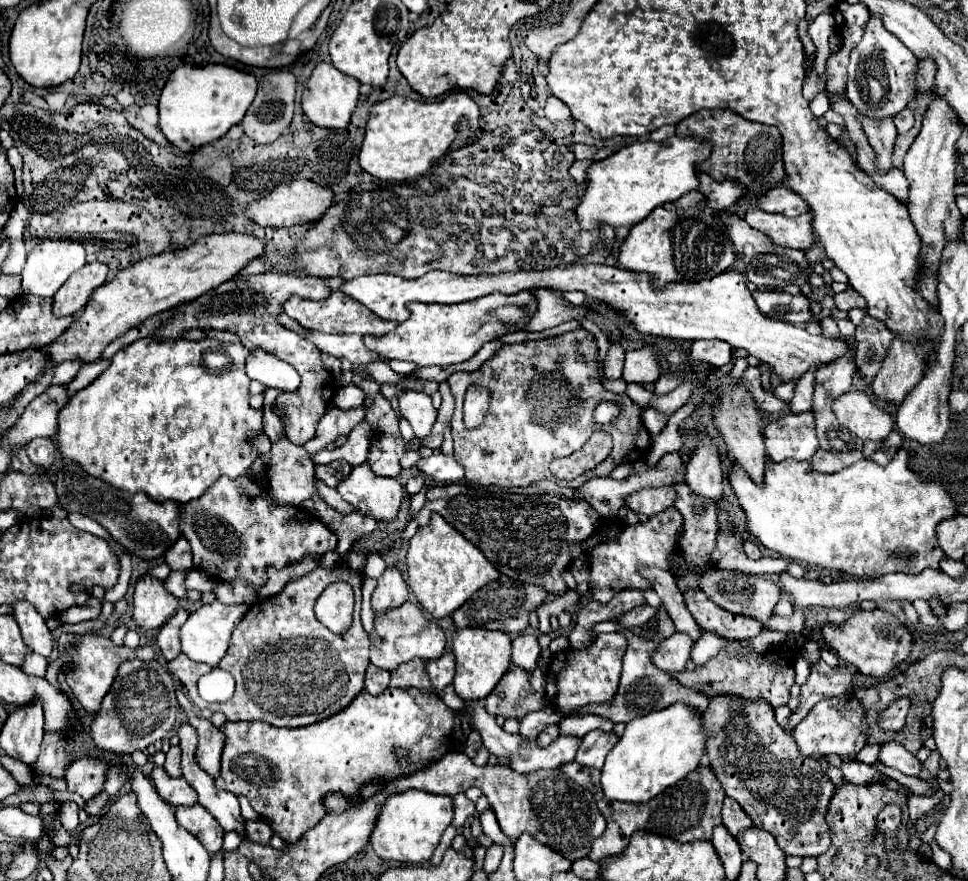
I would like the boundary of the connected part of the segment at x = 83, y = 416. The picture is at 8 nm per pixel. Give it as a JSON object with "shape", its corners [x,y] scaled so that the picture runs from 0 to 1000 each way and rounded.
{"shape":[[[148,384],[148,386],[139,386],[137,390],[133,390],[131,395],[123,397],[119,402],[119,406],[115,409],[113,418],[92,438],[88,438],[86,443],[82,443],[71,456],[69,461],[61,468],[61,488],[59,488],[59,506],[63,511],[65,520],[71,520],[73,524],[82,524],[82,529],[86,529],[86,533],[90,533],[90,538],[94,538],[96,543],[104,543],[106,547],[129,556],[133,561],[142,561],[142,558],[150,558],[156,568],[160,570],[168,570],[168,568],[181,568],[181,570],[197,570],[201,565],[206,565],[208,561],[212,561],[212,556],[226,543],[226,540],[237,540],[239,545],[251,540],[259,527],[265,522],[265,511],[261,511],[257,506],[257,497],[261,493],[268,490],[268,486],[272,486],[270,474],[272,474],[272,465],[263,465],[257,459],[257,429],[253,427],[253,406],[255,406],[257,397],[251,395],[249,390],[239,390],[239,388],[228,388],[228,386],[220,386],[220,384],[212,384],[212,386],[193,386],[193,384],[185,384],[185,386],[158,386],[158,384]]]}

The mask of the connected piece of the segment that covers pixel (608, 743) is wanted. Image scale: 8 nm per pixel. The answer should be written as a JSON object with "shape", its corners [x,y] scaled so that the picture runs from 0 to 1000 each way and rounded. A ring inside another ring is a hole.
{"shape":[[[613,829],[606,835],[602,835],[600,847],[596,851],[594,865],[598,865],[600,869],[611,869],[621,874],[625,858],[627,858],[627,849],[631,851],[637,844],[637,835],[633,831],[621,831],[621,829]]]}

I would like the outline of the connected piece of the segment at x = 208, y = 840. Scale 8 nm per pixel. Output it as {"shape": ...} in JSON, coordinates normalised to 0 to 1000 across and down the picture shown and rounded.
{"shape":[[[206,913],[183,915],[181,926],[183,926],[183,933],[191,942],[195,942],[212,960],[212,965],[216,969],[222,969],[228,965],[230,940],[226,938],[226,933],[222,933],[218,922],[214,922],[210,915],[206,915]]]}

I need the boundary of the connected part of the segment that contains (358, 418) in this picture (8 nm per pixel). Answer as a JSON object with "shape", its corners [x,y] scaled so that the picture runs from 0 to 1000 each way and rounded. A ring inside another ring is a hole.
{"shape":[[[348,461],[340,463],[327,481],[325,497],[315,504],[315,511],[319,515],[334,511],[336,504],[340,504],[342,499],[346,502],[348,495],[358,495],[371,479],[375,479],[375,474],[377,474],[375,463],[363,463],[363,465],[352,465]]]}

